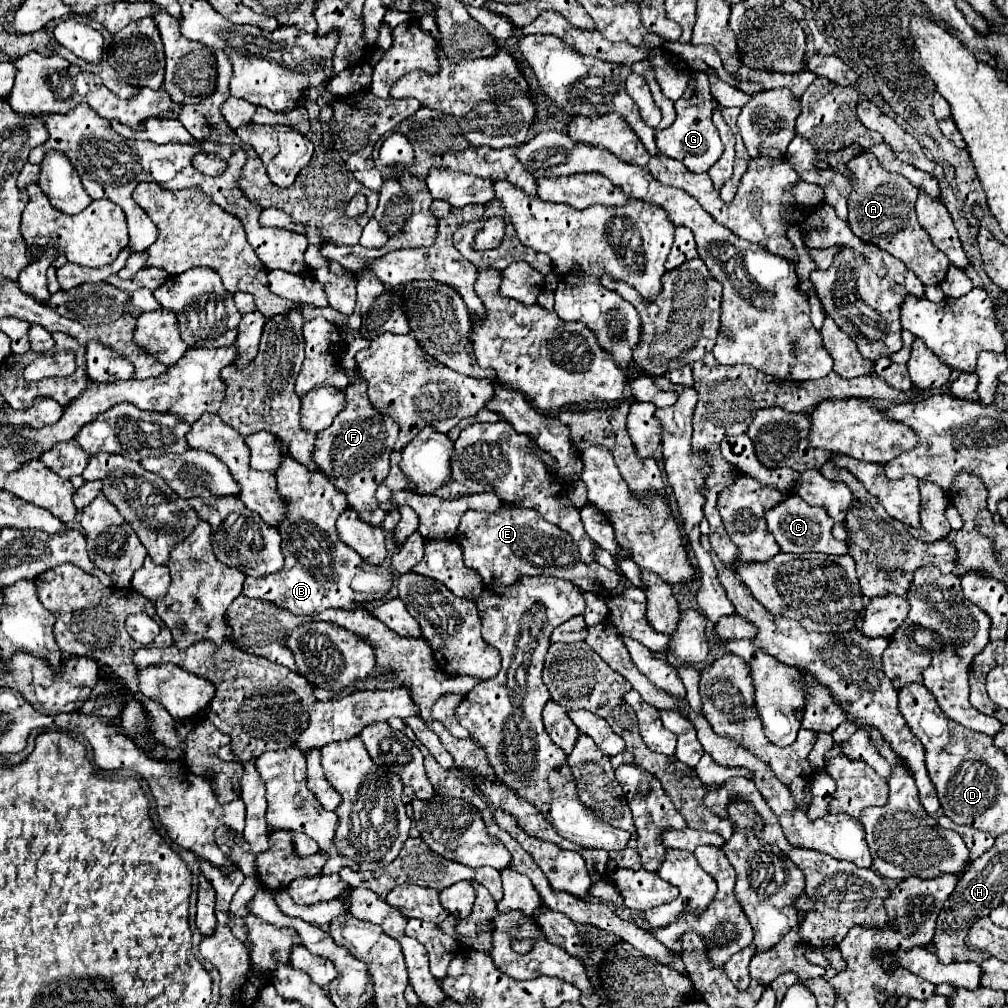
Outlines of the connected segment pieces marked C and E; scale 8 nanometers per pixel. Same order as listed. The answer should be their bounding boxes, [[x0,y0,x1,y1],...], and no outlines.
[[766,494,848,556],[456,504,670,652]]

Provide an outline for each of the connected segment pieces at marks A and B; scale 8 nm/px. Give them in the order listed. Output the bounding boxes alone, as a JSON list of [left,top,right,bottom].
[[846,154,950,286],[244,456,392,616]]

